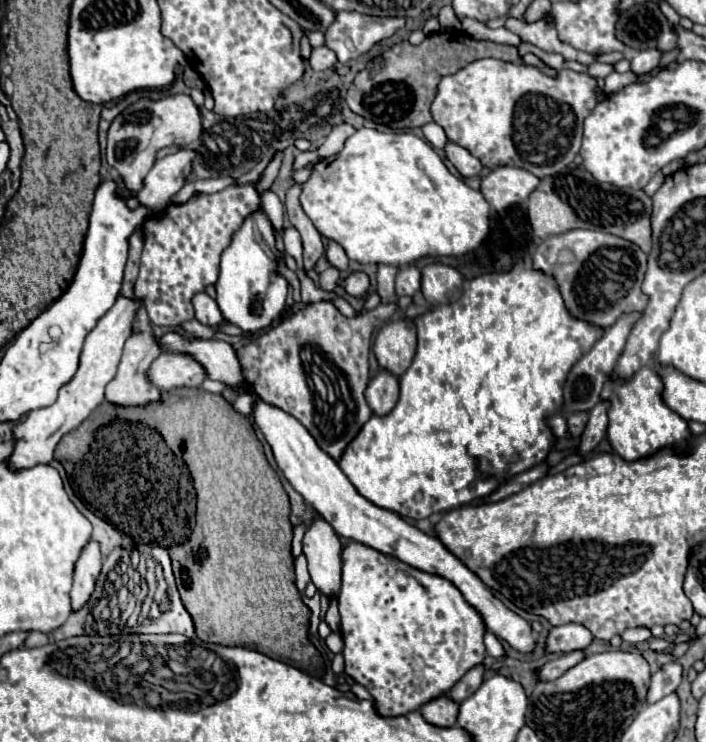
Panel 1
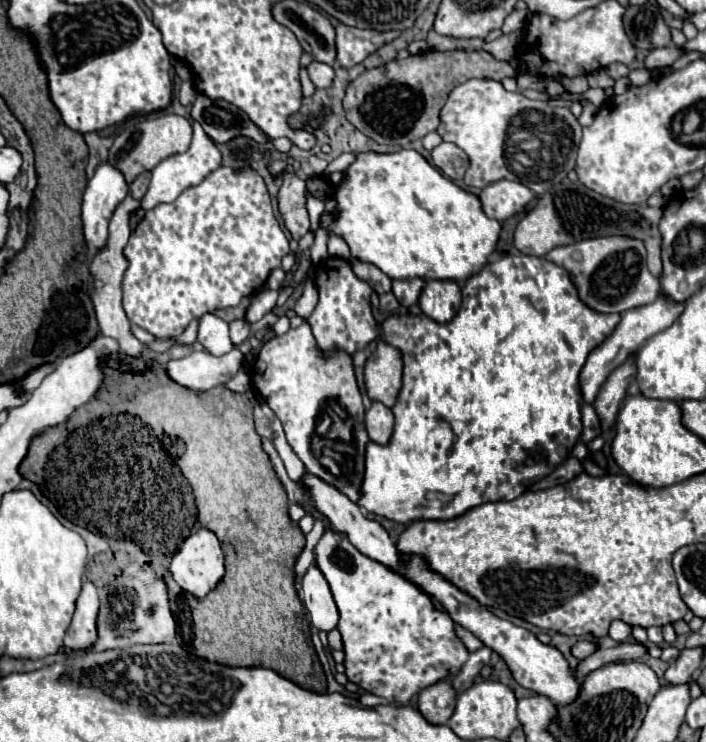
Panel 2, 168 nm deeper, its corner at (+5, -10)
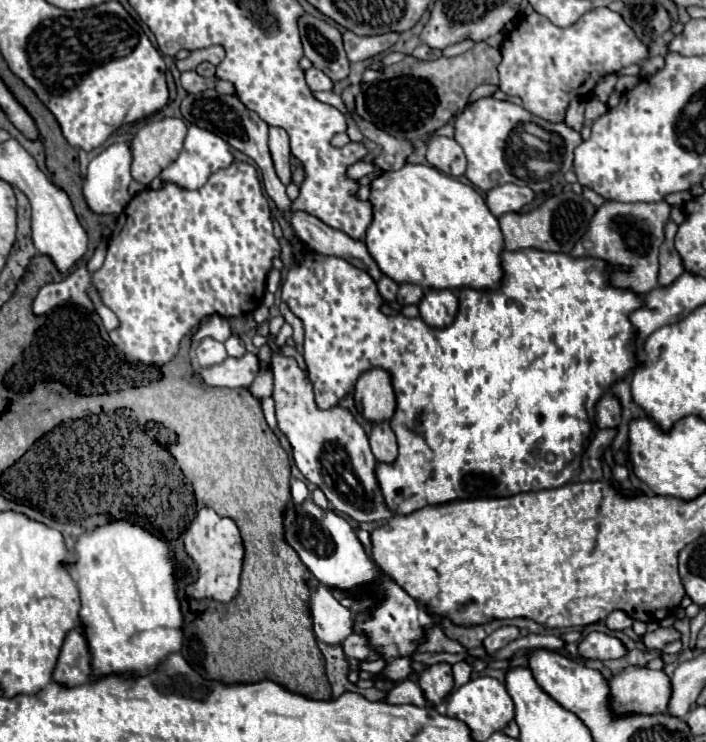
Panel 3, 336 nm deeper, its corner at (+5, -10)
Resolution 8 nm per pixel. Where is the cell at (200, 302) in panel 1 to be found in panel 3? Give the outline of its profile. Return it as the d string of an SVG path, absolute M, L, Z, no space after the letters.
M210 337L202 339L198 349L196 349L196 361L202 369L208 369L208 367L214 367L214 365L222 363L226 357L228 357L228 353L226 353L224 345L210 339Z

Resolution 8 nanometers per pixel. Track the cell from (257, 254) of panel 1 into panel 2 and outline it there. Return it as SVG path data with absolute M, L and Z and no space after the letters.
M246 317L230 321L230 339L232 339L234 345L240 345L248 337L250 337L250 323L248 323Z

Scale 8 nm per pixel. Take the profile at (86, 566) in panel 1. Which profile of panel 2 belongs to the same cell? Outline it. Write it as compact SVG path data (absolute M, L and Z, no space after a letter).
M84 579L72 623L64 637L64 647L88 653L96 641L96 615L98 615L98 589L92 581Z

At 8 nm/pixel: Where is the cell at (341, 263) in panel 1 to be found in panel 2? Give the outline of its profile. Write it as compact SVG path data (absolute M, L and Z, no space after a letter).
M308 193L308 213L310 213L310 223L312 223L312 233L316 233L318 231L318 227L320 227L320 215L324 213L324 201L320 201L320 199L316 199L316 197L312 197L310 193Z

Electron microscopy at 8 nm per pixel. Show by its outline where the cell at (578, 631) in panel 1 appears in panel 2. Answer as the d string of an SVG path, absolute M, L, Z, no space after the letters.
M578 641L574 647L572 647L572 655L576 659L584 659L588 657L592 651L596 651L596 645L592 641Z

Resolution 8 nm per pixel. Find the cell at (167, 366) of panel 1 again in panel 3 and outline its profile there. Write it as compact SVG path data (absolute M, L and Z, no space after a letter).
M246 353L240 359L228 357L224 363L210 367L208 371L204 371L202 367L198 367L196 371L204 379L204 383L208 383L212 387L238 389L238 387L250 387L258 369L260 369L258 357L254 353Z

